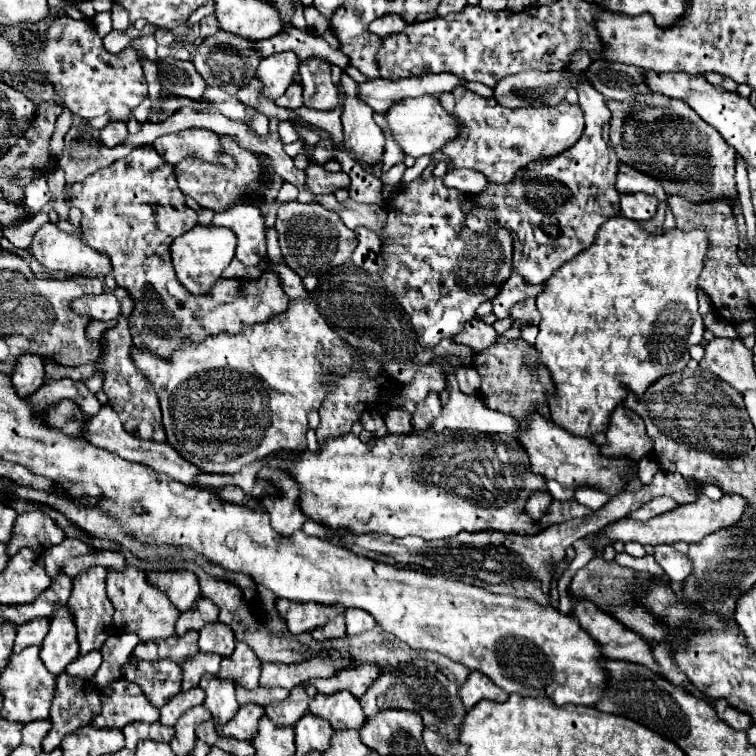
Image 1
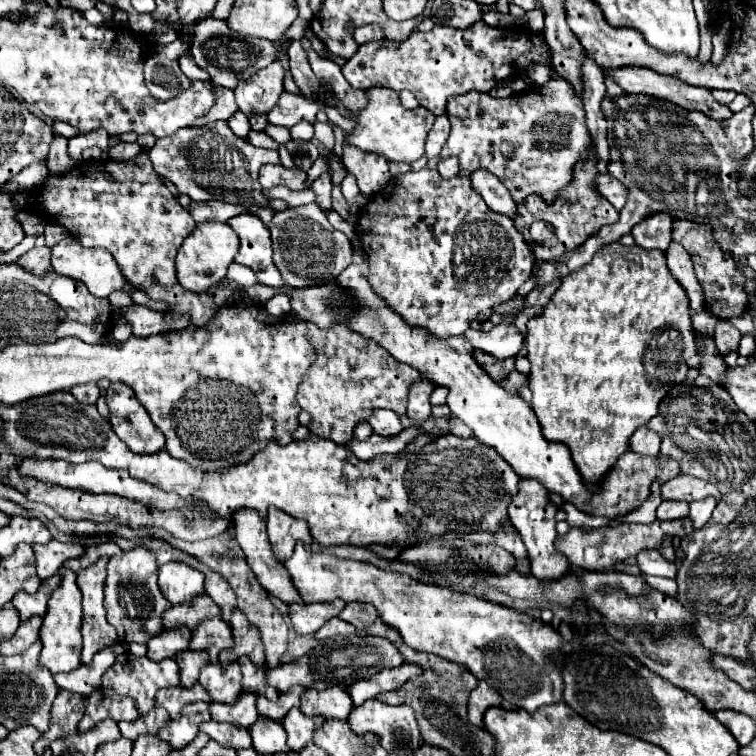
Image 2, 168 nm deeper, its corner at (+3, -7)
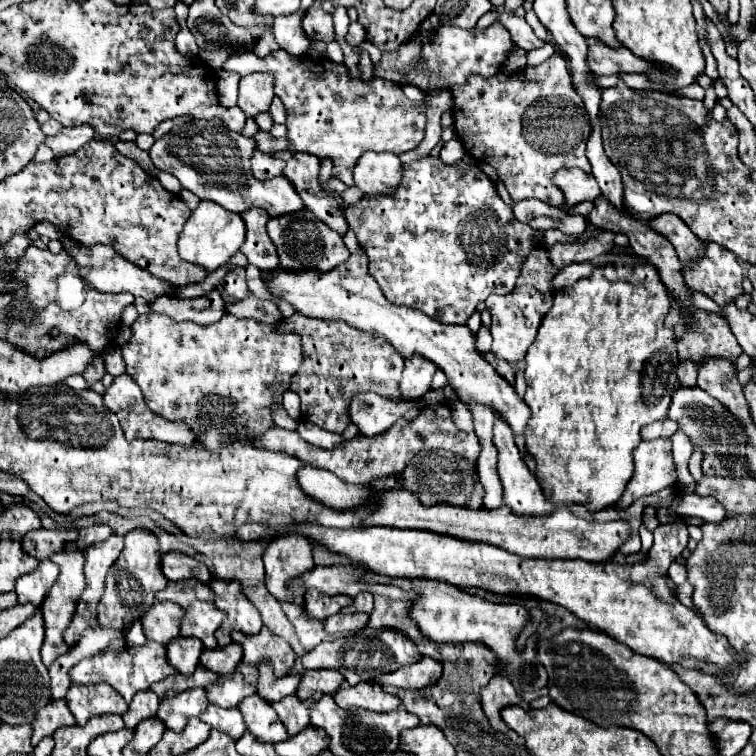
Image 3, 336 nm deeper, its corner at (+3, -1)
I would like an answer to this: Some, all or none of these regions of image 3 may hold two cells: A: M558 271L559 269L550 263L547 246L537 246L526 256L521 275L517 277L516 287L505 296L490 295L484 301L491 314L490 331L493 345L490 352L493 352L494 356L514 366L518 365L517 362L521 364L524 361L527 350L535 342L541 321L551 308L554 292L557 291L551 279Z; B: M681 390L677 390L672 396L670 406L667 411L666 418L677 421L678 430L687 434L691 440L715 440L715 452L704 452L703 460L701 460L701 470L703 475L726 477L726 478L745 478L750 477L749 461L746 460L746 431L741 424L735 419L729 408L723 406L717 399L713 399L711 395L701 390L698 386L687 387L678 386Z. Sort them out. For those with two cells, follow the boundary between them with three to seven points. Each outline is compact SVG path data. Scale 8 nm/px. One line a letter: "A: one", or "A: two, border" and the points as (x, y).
A: one
B: one

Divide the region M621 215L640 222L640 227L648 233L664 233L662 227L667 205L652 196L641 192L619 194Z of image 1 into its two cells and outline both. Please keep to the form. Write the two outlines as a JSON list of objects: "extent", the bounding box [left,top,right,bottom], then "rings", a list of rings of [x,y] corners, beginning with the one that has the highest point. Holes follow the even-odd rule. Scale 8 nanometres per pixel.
[{"extent":[619,192,659,222],"rings":[[[641,192],[619,194],[621,215],[639,222],[651,220],[656,214],[658,203],[659,200],[656,197]]]},{"extent":[640,202,667,233],"rings":[[[659,202],[657,205],[656,214],[652,217],[651,220],[640,222],[640,227],[648,233],[664,233],[664,229],[662,227],[664,223],[664,219],[666,217],[666,208],[667,205],[664,202]]]}]

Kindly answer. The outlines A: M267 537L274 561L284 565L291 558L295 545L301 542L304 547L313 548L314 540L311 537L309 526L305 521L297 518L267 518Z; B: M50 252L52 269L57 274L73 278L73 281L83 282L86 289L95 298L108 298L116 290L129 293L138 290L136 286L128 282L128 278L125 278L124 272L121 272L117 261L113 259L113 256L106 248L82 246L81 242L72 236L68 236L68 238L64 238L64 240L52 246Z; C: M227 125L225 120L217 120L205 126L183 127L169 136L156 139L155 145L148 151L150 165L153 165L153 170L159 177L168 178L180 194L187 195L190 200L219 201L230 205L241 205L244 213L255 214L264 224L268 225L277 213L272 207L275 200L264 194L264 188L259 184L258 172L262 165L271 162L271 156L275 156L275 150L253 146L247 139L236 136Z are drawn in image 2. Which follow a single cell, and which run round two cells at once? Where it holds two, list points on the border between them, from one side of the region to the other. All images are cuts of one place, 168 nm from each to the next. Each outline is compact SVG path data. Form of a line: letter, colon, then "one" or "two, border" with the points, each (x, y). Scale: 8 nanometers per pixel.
A: one
B: one
C: one

